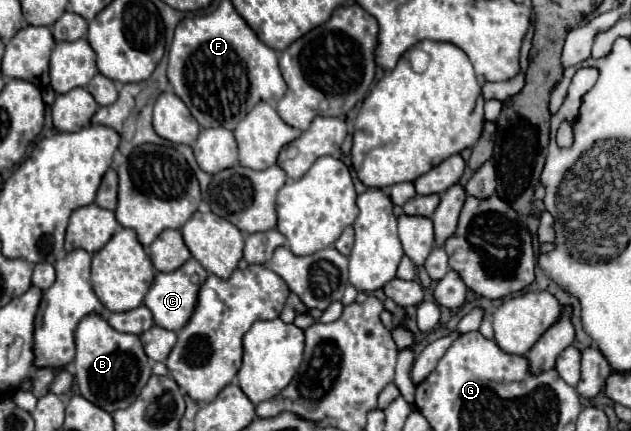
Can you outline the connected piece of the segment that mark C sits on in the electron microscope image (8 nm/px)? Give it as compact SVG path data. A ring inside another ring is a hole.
M187 260L181 268L177 268L175 272L159 272L155 276L155 282L151 284L147 296L145 296L145 306L153 312L153 320L157 326L165 328L165 330L173 330L173 332L179 332L191 318L195 306L197 306L197 294L199 294L199 288L203 286L207 278L207 270L195 260Z

